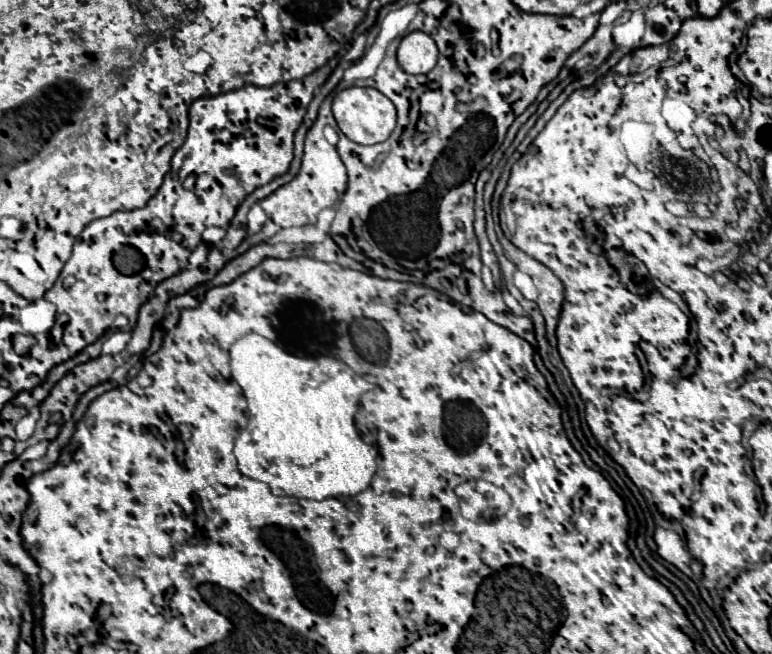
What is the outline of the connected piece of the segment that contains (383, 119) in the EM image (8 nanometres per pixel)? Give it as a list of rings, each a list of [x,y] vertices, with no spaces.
[[[348,87],[334,97],[332,113],[338,121],[340,131],[354,143],[374,145],[386,141],[396,127],[396,107],[394,103],[372,87]]]

